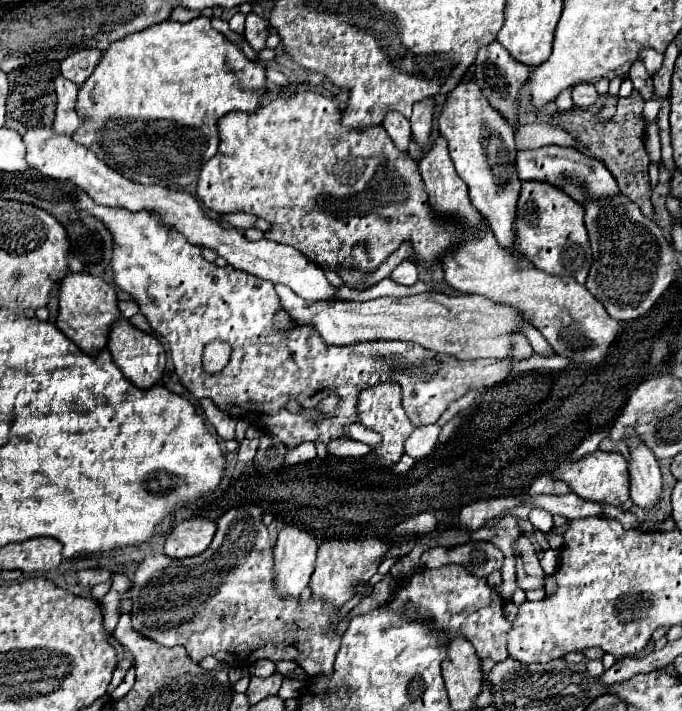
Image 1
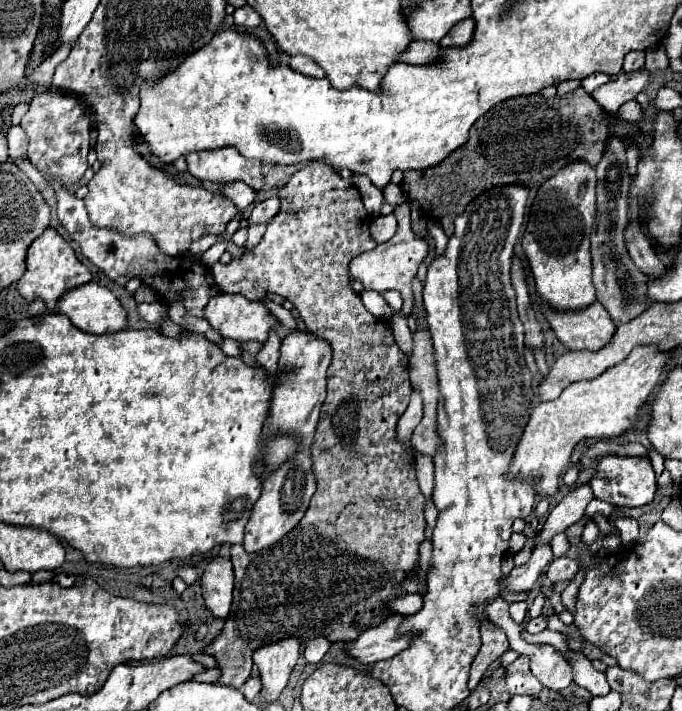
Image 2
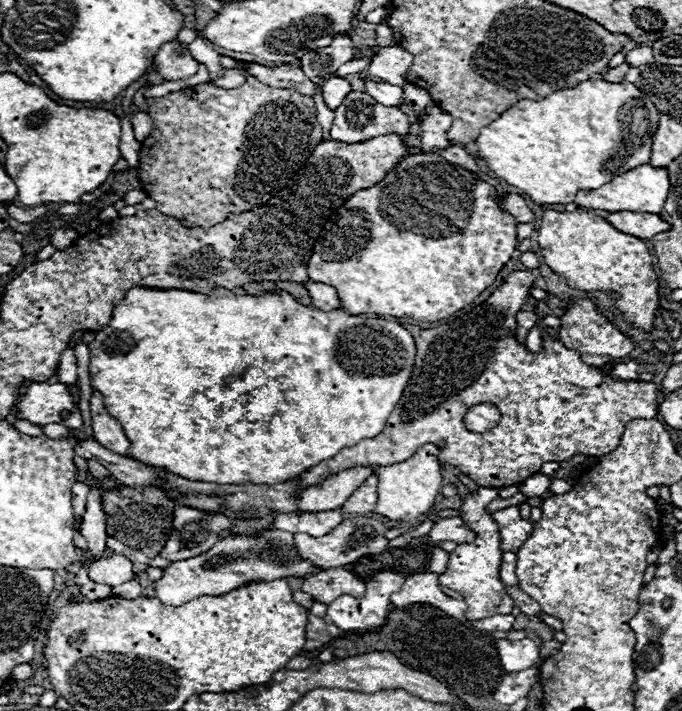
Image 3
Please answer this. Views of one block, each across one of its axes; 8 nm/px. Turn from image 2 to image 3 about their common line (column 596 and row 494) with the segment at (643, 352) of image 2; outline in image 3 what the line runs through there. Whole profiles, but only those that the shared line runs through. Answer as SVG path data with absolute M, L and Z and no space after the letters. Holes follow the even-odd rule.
M424 444L416 450L412 458L400 464L382 466L376 470L378 474L378 500L376 500L376 514L382 514L390 520L410 522L418 516L426 514L432 508L432 502L442 488L442 474L438 462L438 448L434 444Z

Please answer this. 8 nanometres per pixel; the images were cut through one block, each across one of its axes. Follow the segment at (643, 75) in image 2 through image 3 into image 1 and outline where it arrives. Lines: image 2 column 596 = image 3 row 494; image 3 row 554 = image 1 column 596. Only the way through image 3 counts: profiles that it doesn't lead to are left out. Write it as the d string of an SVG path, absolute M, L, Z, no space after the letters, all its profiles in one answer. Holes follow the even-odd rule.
M580 82L572 88L572 100L578 108L588 108L588 106L594 106L600 100L600 94L596 92L594 84Z

